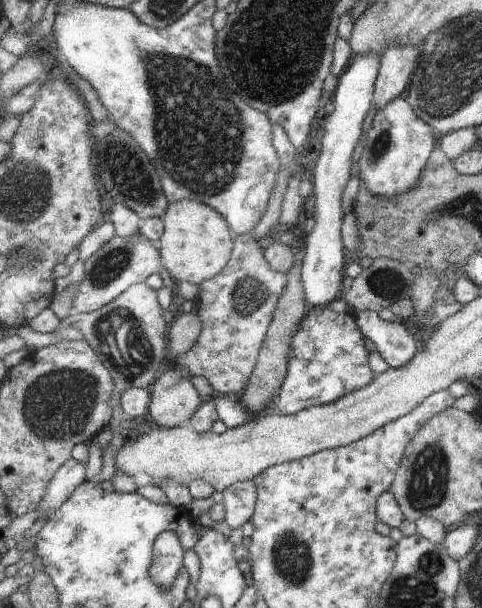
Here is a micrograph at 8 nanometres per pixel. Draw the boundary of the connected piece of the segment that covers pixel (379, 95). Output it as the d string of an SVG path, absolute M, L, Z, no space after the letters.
M394 46L386 52L381 62L380 75L376 80L372 108L384 110L409 90L421 58L421 51L421 48L412 46Z

